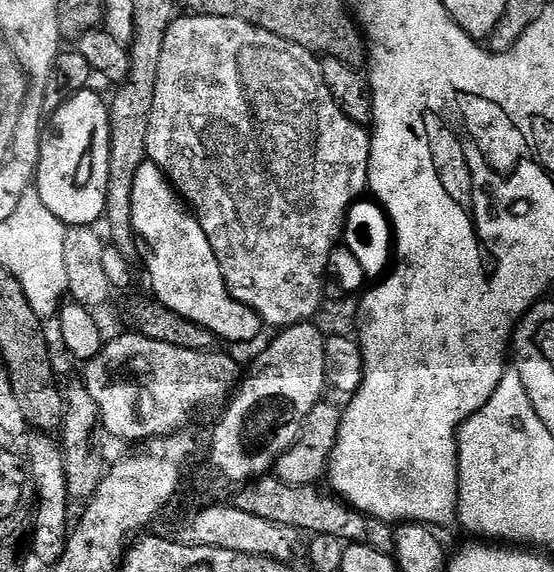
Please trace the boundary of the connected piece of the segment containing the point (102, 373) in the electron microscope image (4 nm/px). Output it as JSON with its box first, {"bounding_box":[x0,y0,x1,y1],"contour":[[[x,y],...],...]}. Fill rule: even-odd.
{"bounding_box":[84,330,239,442],"contour":[[[133,330],[114,341],[103,343],[100,352],[84,364],[84,383],[88,394],[94,392],[92,396],[98,396],[96,406],[102,404],[100,408],[106,408],[106,418],[100,422],[101,427],[110,424],[111,437],[119,436],[122,440],[138,440],[137,442],[153,440],[156,436],[170,436],[185,429],[189,425],[186,423],[189,422],[190,415],[197,408],[214,404],[217,400],[225,401],[231,395],[232,386],[239,383],[237,362],[218,351],[180,350],[180,346],[168,346],[168,342],[152,342],[152,338],[139,336]]]}

